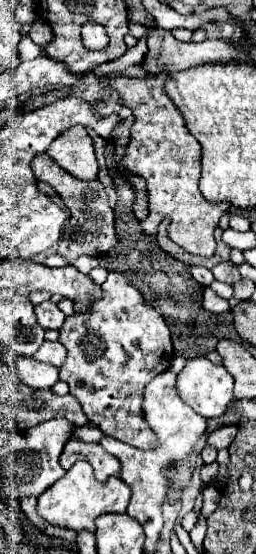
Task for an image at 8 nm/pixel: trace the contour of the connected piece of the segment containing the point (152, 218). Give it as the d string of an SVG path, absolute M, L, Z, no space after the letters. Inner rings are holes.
M167 72L157 76L149 76L143 80L135 78L111 78L109 86L119 92L125 106L133 110L135 122L131 127L131 138L121 160L121 166L135 176L145 178L147 182L147 202L149 216L139 222L141 232L147 234L153 242L157 238L159 222L169 216L171 218L171 240L179 244L185 252L207 256L215 254L213 230L223 214L229 212L229 204L211 204L199 192L199 176L201 176L201 146L189 134L183 116L177 112L169 96L163 92Z

